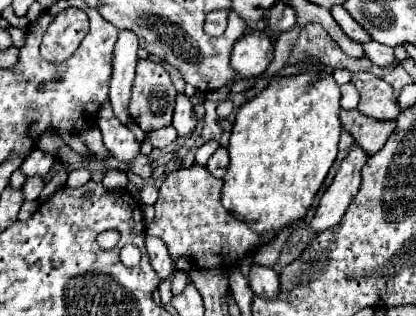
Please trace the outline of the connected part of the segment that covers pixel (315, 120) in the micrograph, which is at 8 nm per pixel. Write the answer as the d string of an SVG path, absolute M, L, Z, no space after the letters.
M308 69L296 77L274 79L268 89L256 95L250 103L244 103L236 111L236 121L230 135L230 163L222 179L222 205L258 233L274 231L274 235L278 235L282 229L288 229L296 221L304 219L338 155L338 139L342 129L338 111L340 87L332 75L320 77L320 69Z

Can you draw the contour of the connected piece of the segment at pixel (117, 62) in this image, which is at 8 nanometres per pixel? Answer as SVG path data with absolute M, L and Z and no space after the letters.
M120 31L114 47L112 79L110 79L110 101L120 123L128 123L128 101L130 87L134 81L134 67L138 61L138 37L134 31Z

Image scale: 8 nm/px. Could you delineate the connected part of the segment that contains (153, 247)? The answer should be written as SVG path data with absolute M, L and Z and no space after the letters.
M146 237L146 251L150 255L150 263L152 263L152 269L158 273L158 277L164 281L168 279L176 267L172 263L172 257L164 245L164 241L160 241L158 237Z

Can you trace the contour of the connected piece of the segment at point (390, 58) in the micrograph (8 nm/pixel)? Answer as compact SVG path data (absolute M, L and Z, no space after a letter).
M370 41L370 43L364 43L362 47L364 47L368 59L376 65L386 67L386 65L396 65L398 63L396 57L394 57L394 49L388 47L388 45L380 45L376 41Z

